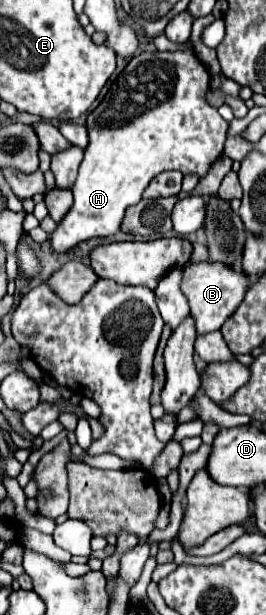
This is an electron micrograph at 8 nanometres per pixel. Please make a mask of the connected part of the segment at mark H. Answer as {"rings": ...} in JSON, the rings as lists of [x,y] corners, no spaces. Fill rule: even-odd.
{"rings":[[[144,50],[142,54],[134,56],[128,66],[120,72],[120,76],[116,78],[116,82],[110,86],[108,94],[104,96],[104,100],[100,102],[100,106],[96,110],[92,110],[88,114],[88,120],[86,120],[86,126],[88,126],[88,132],[90,132],[90,146],[86,148],[84,152],[84,160],[80,164],[80,170],[78,170],[78,178],[74,182],[74,206],[70,208],[70,212],[64,216],[64,220],[58,224],[58,228],[54,230],[54,234],[50,236],[50,242],[52,242],[52,248],[56,252],[66,252],[70,250],[72,246],[84,242],[84,240],[90,240],[94,236],[110,236],[114,232],[120,230],[120,222],[124,218],[124,212],[130,204],[138,204],[140,202],[140,196],[144,192],[144,188],[148,186],[148,182],[158,174],[158,172],[164,172],[164,170],[180,170],[182,174],[200,174],[204,176],[208,172],[208,168],[220,158],[222,150],[224,150],[224,142],[226,142],[226,132],[228,132],[228,122],[218,114],[216,108],[212,108],[208,102],[206,102],[206,92],[210,90],[210,72],[206,70],[206,66],[198,60],[198,56],[194,54],[194,50],[176,50],[176,52],[158,52],[158,50]]]}

